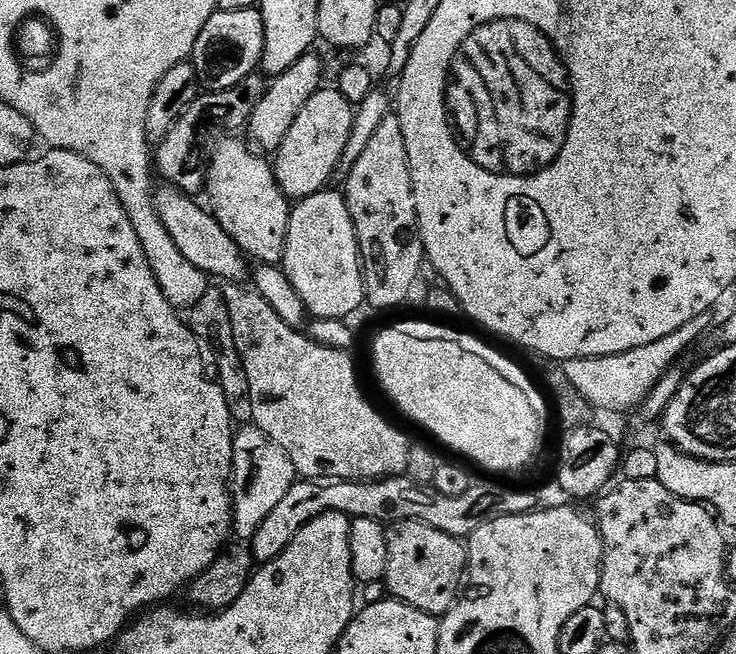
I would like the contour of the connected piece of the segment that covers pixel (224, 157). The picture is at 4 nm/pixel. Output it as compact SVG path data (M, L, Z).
M224 139L214 148L208 165L206 196L212 199L210 211L245 256L261 264L279 265L286 250L290 201L278 186L273 165L269 161L267 164L259 151L253 150L243 139Z

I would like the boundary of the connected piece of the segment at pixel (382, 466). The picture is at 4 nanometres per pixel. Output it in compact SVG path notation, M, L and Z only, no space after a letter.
M228 282L223 285L222 291L226 310L230 314L230 326L234 334L234 346L237 354L240 355L242 366L246 370L246 378L250 382L250 402L254 402L254 418L252 424L261 428L271 440L290 458L297 477L305 480L378 480L390 476L402 476L406 473L406 462L410 462L410 450L413 448L413 441L408 441L408 436L400 428L395 428L370 401L364 397L360 389L360 380L356 377L356 364L352 361L352 352L343 348L327 348L318 342L314 342L311 336L305 334L301 329L286 326L278 314L270 307L270 302L262 298L255 290L248 286L241 286L236 282Z

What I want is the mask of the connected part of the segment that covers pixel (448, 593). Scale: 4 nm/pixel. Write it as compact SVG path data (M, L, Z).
M397 520L389 523L387 530L390 546L387 591L403 604L443 617L461 595L468 567L467 547L457 537L417 520Z

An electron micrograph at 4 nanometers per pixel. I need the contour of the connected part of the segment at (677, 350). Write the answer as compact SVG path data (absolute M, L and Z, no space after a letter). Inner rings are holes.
M712 312L694 318L694 322L686 322L674 334L666 334L666 338L658 338L658 342L650 342L650 346L638 346L638 350L630 350L626 354L599 356L598 358L574 358L563 361L566 376L571 385L586 398L596 410L605 408L608 412L624 412L639 408L654 390L654 386L677 363L676 360L699 336L707 337L713 327Z

